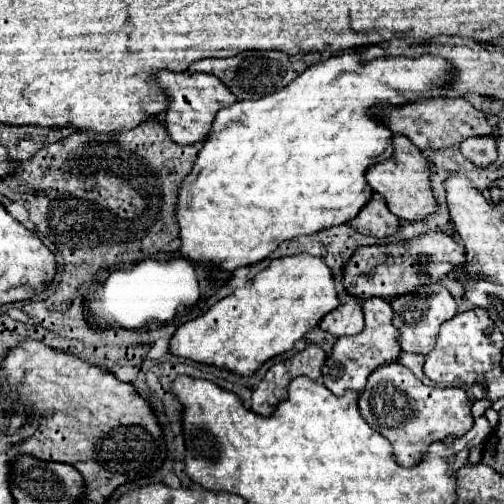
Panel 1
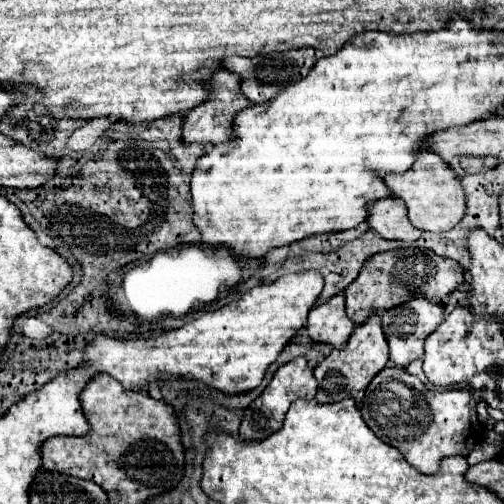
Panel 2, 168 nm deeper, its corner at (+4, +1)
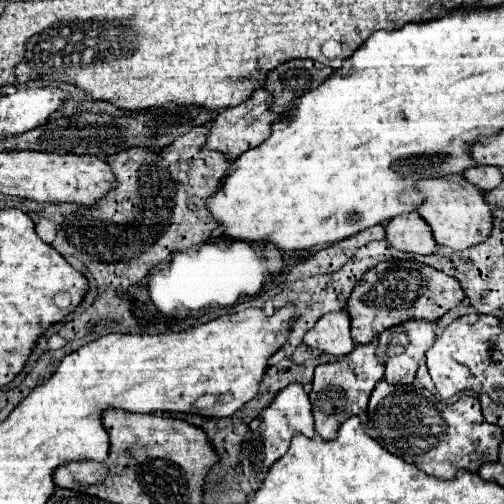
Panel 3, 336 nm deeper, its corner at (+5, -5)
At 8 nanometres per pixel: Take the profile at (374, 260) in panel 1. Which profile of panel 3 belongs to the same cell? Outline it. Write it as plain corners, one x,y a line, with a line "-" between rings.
388,260
370,268
364,278
354,286
348,298
348,314
352,322
352,338
356,344
368,344
382,330
392,324
406,320
438,320
450,308
458,306
464,300
464,292
458,280
434,270
426,264
414,260

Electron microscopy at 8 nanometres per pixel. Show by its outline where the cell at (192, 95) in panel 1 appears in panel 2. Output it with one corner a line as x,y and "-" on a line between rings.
221,70
221,72
211,76
207,86
211,86
209,90
211,90
213,98
199,104
197,108
193,108
191,114
183,120
183,138
185,138
185,142
219,144
219,142
227,142
227,138
231,138
231,122
233,122
235,114
239,110
245,110
247,106
251,106
251,102
241,92
241,80
243,78
239,78
239,74
229,72
229,70

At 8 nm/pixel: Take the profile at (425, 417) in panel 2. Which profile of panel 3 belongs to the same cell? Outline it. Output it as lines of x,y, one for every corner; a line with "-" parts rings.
380,380
370,396
366,432
390,454
396,454
396,456
404,458
406,462
414,464
416,468
420,468
422,472
426,472
428,476
442,478
442,480
454,478
460,468
476,472
482,464
496,462
498,460
498,444
502,442
502,430
494,424
488,424
482,418
478,398
462,396
452,404
442,404
434,398
434,394
430,394
424,388
416,388
414,384
394,386
394,384
388,384
386,380

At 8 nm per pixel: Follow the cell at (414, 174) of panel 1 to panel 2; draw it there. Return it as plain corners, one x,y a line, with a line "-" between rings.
419,152
415,164
405,174
387,174
385,184
407,204
409,220
415,228
427,232
447,232
465,216
465,190
453,168
435,152

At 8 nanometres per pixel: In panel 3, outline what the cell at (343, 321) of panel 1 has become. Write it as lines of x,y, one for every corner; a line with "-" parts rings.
346,310
324,314
314,328
304,336
304,344
318,348
332,356
346,356
352,352
354,342
350,338
350,318

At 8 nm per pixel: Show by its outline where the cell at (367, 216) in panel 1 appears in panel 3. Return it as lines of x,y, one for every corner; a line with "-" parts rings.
400,214
384,224
386,240
392,248
414,252
414,254
434,254
438,244
430,236
430,226
416,214

